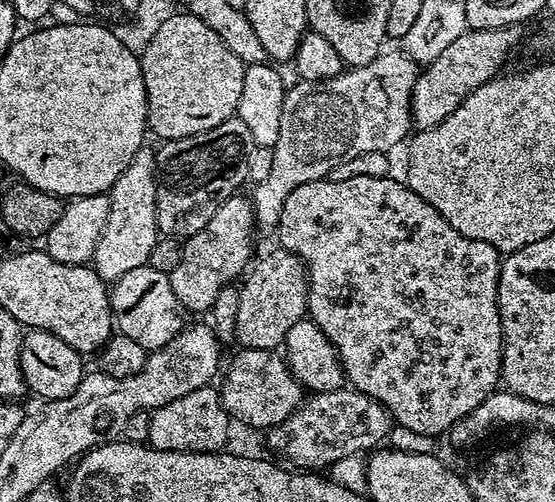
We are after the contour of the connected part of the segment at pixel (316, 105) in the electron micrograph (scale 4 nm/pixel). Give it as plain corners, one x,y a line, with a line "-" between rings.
395,48
391,54
380,53
376,60
363,66
343,69
336,77
323,82
295,81
295,86
291,85
284,96
284,112
280,112
280,136
276,136
276,144
272,147
271,174
255,181
252,186
255,227
259,231
277,231
280,212
284,212
284,200
288,200
288,196
292,196
300,184
319,182
330,175
332,168
344,160
356,160
356,156
364,156
364,152
386,154
402,141
403,145
412,130
410,101
419,73
419,63
411,55

